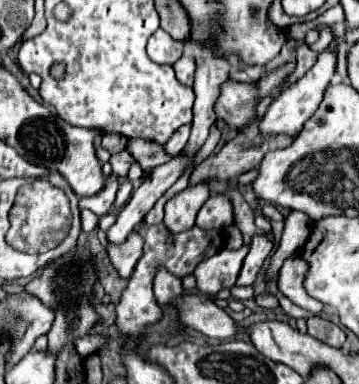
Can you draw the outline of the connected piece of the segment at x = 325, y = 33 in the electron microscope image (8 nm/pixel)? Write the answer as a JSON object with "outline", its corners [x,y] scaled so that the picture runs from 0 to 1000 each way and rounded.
{"outline":[[[891,63],[886,78],[891,78],[891,99],[886,99],[886,109],[875,120],[864,120],[875,135],[897,135],[925,109],[925,73],[919,73],[919,63]]]}

